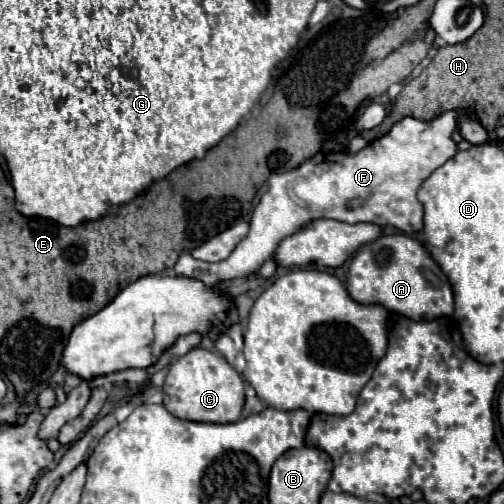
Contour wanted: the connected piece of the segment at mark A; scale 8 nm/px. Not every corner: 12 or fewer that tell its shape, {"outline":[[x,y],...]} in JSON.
{"outline":[[403,233],[357,251],[347,291],[413,321],[453,315],[453,291]]}

